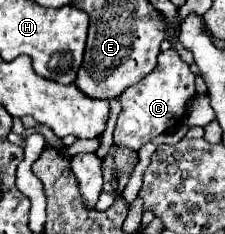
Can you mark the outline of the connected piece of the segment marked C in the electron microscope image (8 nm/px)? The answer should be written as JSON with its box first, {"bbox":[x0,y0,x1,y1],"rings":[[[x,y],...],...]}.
{"bbox":[114,48,194,150],"rings":[[[174,48],[160,52],[154,72],[122,92],[122,114],[118,116],[118,124],[114,130],[114,144],[120,148],[140,150],[146,142],[170,132],[184,118],[186,104],[194,96],[194,92],[194,74],[190,72],[188,64],[180,60]]]}

